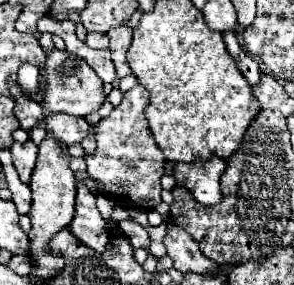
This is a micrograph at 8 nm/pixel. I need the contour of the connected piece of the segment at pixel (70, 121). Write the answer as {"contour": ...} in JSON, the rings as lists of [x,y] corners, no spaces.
{"contour":[[[50,114],[44,120],[46,132],[50,132],[56,140],[64,142],[64,144],[72,144],[72,142],[80,142],[86,132],[88,132],[88,122],[80,116],[72,116],[72,114]]]}

